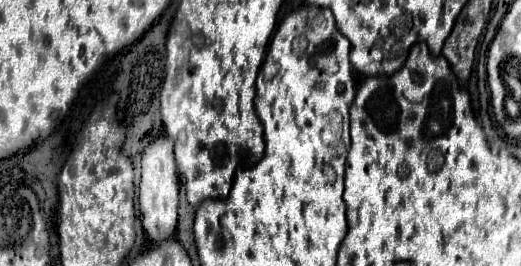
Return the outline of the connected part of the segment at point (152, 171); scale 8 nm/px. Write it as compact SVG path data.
M158 136L152 140L144 152L142 152L142 176L140 176L140 194L138 194L138 204L140 204L140 214L142 214L142 226L146 230L146 236L152 242L160 242L168 236L174 236L176 232L176 222L178 222L178 194L180 194L180 184L178 184L178 168L174 162L174 146L168 136Z

